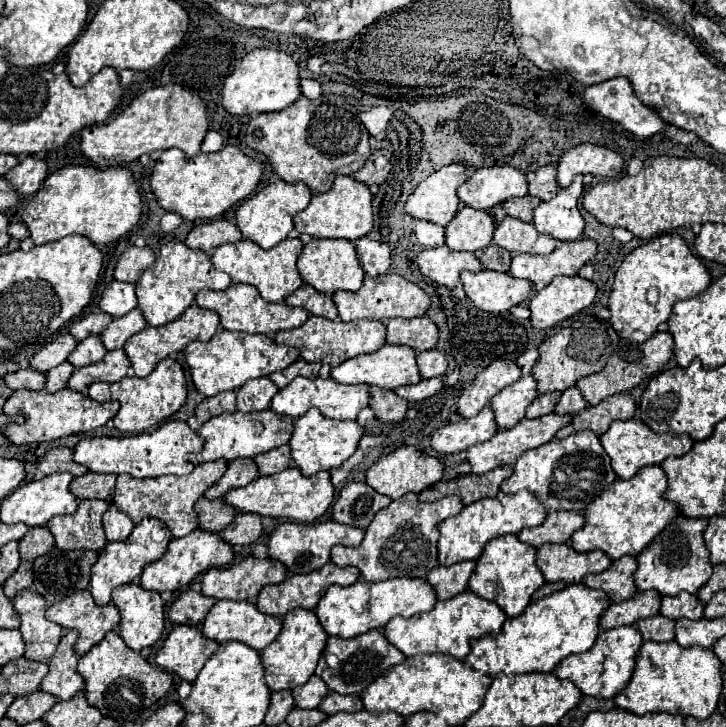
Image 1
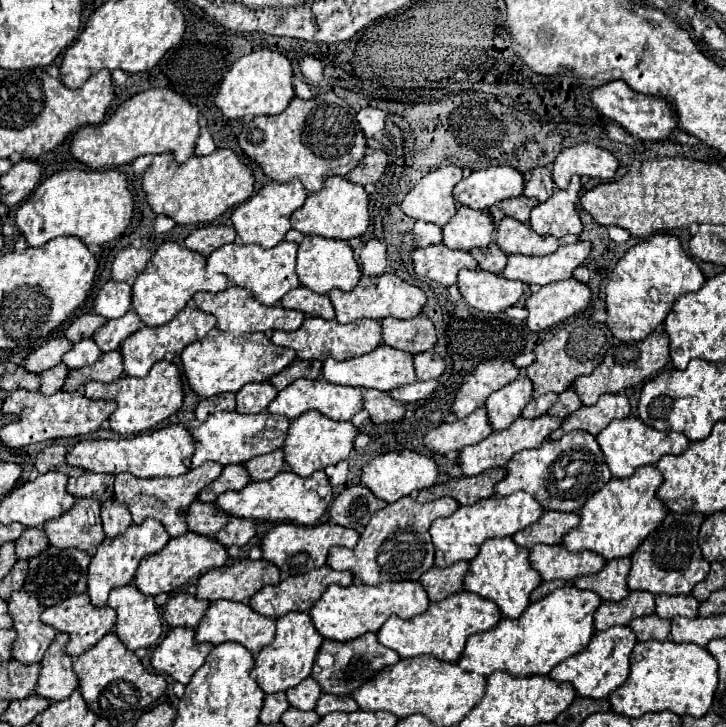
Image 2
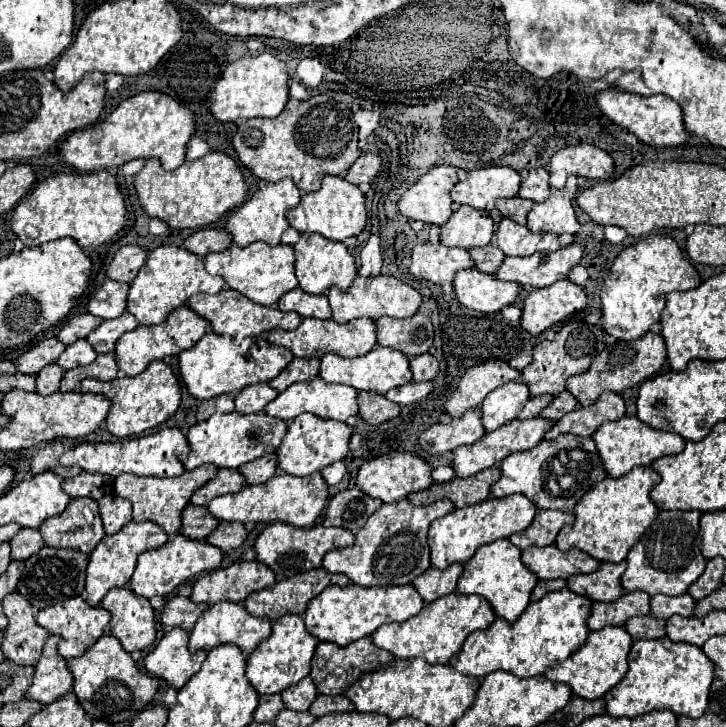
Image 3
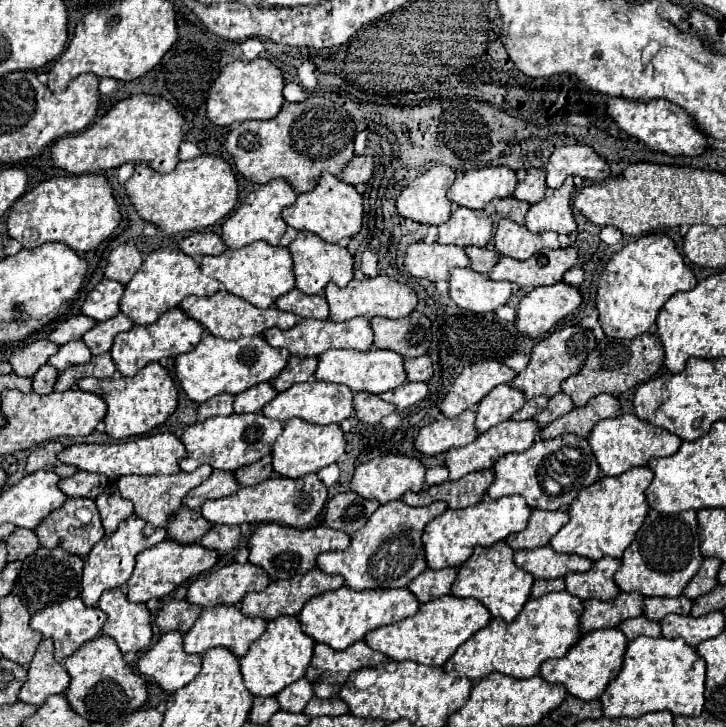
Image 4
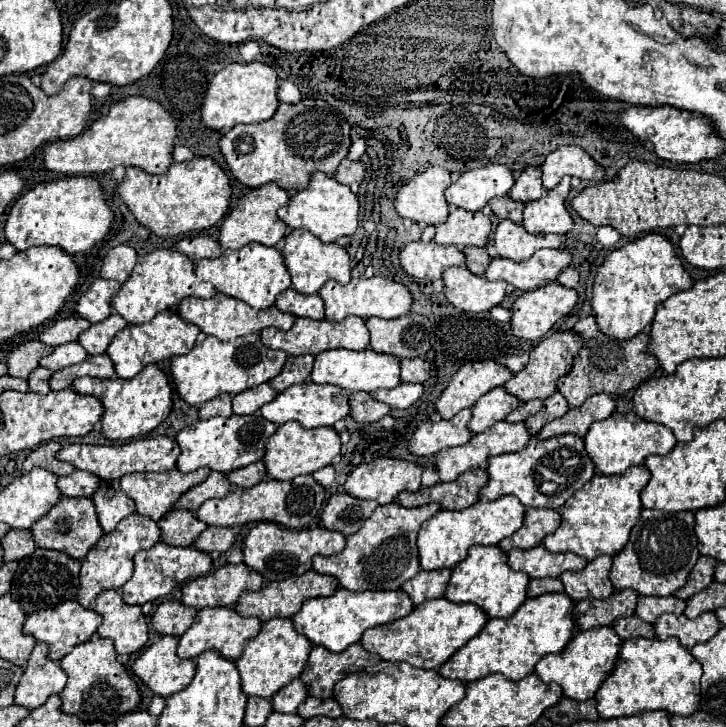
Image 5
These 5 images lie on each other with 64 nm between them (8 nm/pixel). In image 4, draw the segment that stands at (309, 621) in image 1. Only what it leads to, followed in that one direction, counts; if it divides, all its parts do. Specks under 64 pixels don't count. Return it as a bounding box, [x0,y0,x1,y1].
[240,616,316,696]

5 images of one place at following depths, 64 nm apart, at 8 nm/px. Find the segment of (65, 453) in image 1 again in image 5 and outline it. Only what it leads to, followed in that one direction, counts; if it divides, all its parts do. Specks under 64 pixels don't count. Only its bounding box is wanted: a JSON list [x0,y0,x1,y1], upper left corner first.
[24,442,74,476]

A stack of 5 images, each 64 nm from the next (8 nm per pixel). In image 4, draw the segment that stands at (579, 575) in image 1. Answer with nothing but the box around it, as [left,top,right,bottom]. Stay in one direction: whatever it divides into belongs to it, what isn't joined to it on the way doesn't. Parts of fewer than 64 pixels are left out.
[514,546,592,578]

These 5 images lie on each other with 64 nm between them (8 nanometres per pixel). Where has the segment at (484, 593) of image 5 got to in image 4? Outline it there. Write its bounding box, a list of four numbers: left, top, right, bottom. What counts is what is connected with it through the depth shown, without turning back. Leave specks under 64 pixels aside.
[452,542,534,622]

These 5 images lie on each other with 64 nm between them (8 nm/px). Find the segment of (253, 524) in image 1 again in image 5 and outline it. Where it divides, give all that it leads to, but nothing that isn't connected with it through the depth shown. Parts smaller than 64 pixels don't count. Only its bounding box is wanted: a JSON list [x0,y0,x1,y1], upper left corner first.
[194,526,236,552]

